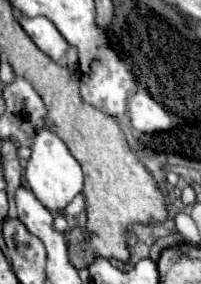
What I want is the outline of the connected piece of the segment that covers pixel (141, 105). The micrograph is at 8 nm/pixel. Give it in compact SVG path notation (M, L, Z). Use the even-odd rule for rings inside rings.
M140 89L134 95L130 95L128 115L132 127L142 133L158 133L172 127L168 111L162 105L158 105L146 89Z

